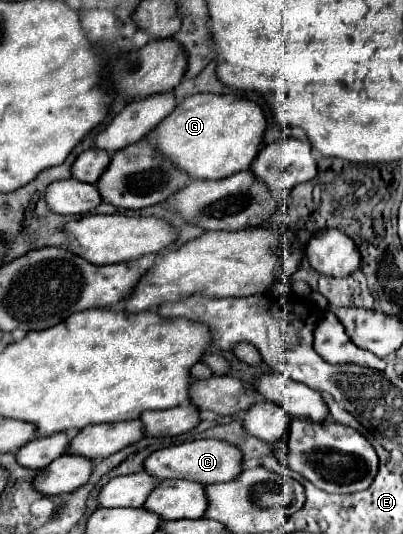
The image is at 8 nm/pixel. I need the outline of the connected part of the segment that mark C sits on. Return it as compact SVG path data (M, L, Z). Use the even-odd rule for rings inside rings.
M196 439L196 441L186 441L180 445L170 445L164 449L154 451L146 461L144 461L144 471L156 477L158 481L164 479L186 479L186 481L196 481L202 485L208 483L226 483L234 479L242 471L242 451L236 449L234 445L218 439Z

